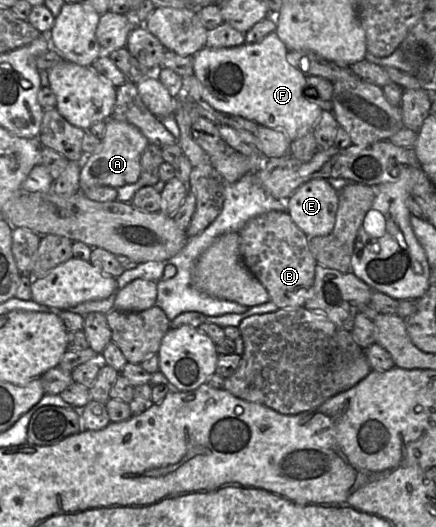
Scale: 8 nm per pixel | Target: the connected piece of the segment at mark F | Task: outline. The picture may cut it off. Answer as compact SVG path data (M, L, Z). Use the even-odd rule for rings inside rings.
M273 32L265 36L261 41L255 43L244 43L240 46L230 48L209 48L204 47L193 55L194 57L194 76L198 80L201 89L201 99L207 102L213 109L225 115L240 116L247 120L256 122L258 125L263 125L271 129L282 132L289 141L294 141L303 137L308 132L313 131L314 122L321 116L323 109L315 102L316 98L305 96L306 87L310 86L306 83L306 75L299 69L293 66L287 59L287 47L280 40L278 35Z

